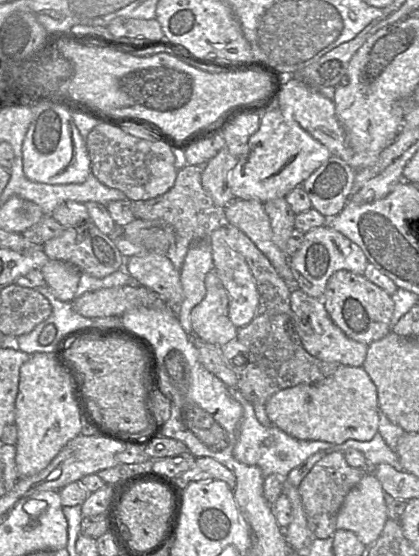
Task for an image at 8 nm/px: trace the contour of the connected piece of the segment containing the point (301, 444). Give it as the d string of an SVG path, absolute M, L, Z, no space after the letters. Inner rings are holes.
M230 389L230 394L243 408L243 417L238 428L238 440L233 450L233 456L241 463L259 467L264 478L271 474L286 477L293 468L303 463L314 453L333 446L325 441L296 439L274 425L263 426L256 418L252 403L246 400L237 389ZM266 440L270 445L265 444Z

